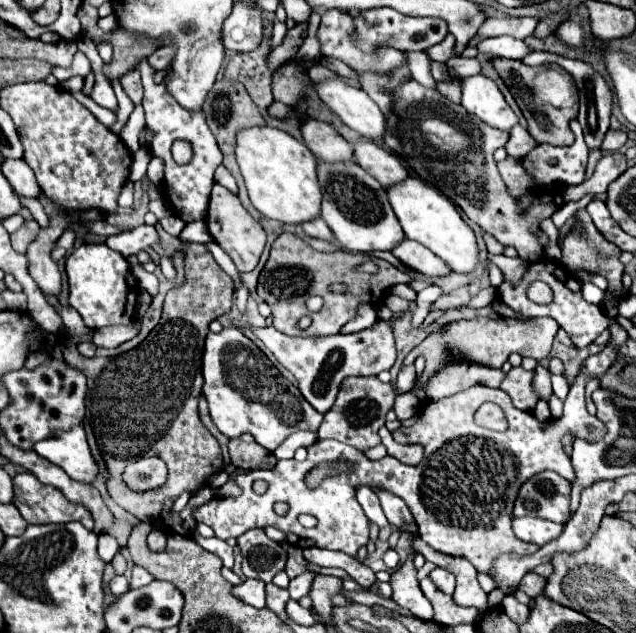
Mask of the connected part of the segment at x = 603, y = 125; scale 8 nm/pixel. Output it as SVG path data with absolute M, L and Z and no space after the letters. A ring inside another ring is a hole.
M535 51L531 55L527 55L523 59L523 63L527 65L541 65L541 63L557 63L559 67L563 67L575 81L577 91L579 91L579 115L577 121L583 127L583 135L587 141L589 149L599 149L599 145L603 143L605 133L609 131L609 117L611 117L611 109L613 109L613 91L609 89L607 81L593 69L591 63L583 61L583 59L569 59L557 53L549 53L549 51Z

